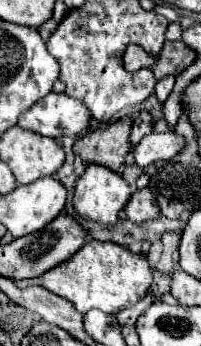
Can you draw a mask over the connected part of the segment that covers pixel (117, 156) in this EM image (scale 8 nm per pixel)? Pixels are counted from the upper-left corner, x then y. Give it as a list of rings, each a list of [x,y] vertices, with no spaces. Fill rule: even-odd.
[[[129,116],[87,132],[73,144],[73,152],[79,154],[85,162],[103,164],[115,172],[125,164],[129,152],[129,134],[133,120]]]

